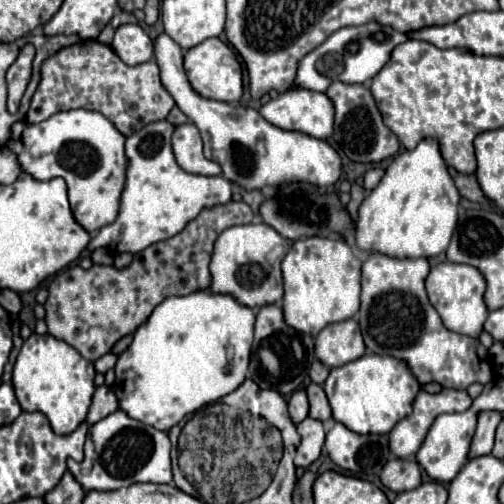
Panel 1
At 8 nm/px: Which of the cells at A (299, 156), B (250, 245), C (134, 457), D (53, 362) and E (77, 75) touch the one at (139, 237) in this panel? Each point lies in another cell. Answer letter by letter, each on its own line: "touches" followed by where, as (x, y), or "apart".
A: touches (228, 180)
B: apart
C: apart
D: apart
E: touches (144, 126)

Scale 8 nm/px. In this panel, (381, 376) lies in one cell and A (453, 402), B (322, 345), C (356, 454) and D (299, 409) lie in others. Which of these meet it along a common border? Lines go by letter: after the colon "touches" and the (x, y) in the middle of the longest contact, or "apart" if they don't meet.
A: touches (411, 405)
B: touches (349, 361)
C: touches (358, 432)
D: apart

